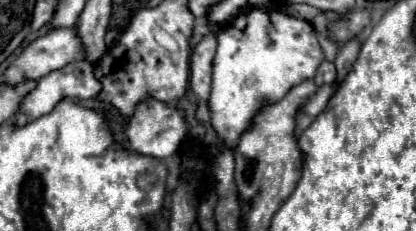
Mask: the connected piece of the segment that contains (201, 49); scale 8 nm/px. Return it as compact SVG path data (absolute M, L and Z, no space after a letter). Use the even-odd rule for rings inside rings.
M204 38L192 52L190 60L190 86L200 100L210 100L212 88L212 61L216 54L217 38Z

